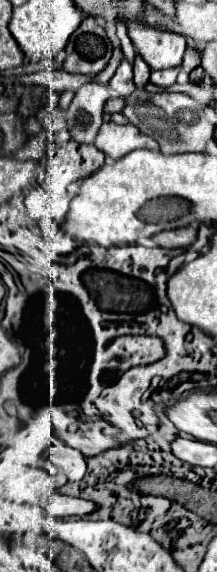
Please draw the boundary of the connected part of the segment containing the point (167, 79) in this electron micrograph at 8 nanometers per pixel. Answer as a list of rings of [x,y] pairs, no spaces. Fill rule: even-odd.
[[[173,67],[173,69],[161,69],[161,71],[153,71],[151,73],[151,83],[159,85],[159,87],[171,87],[179,75],[181,67]]]

